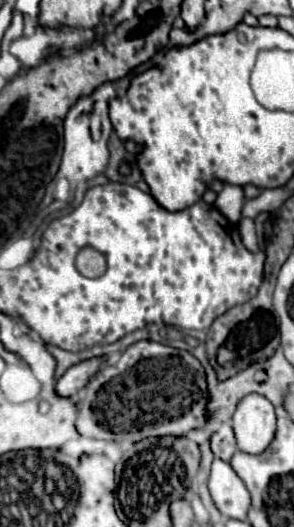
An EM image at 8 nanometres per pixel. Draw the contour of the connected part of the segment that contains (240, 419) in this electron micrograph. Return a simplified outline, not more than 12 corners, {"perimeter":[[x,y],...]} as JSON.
{"perimeter":[[246,395],[232,417],[236,445],[260,455],[276,433],[262,395]]}

